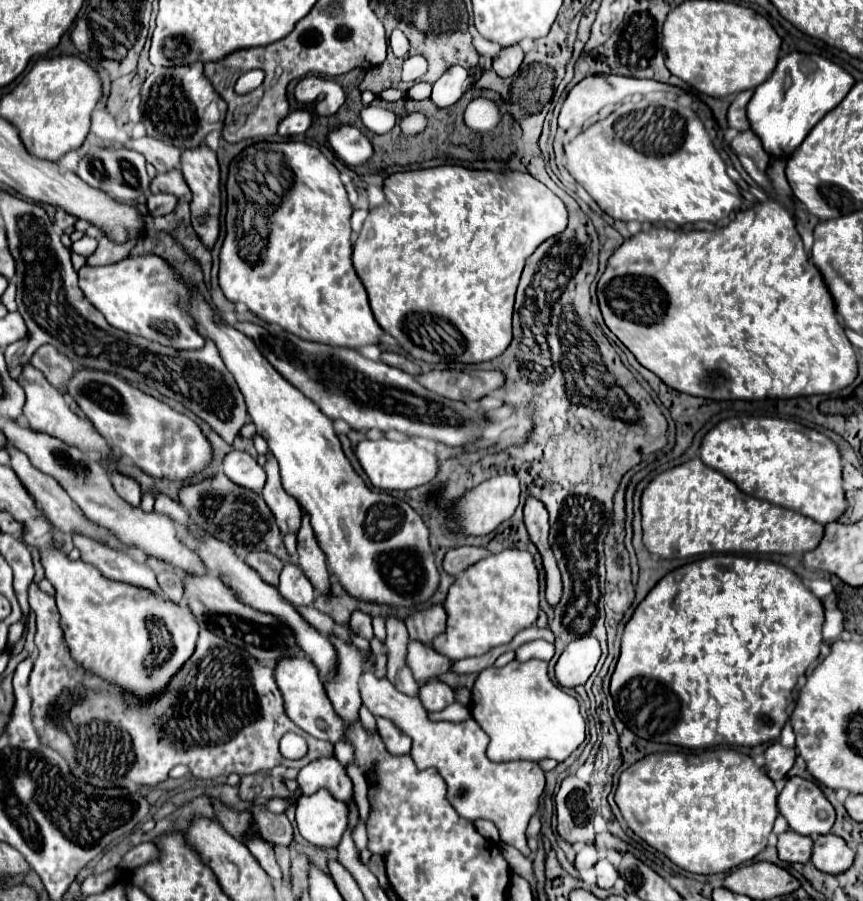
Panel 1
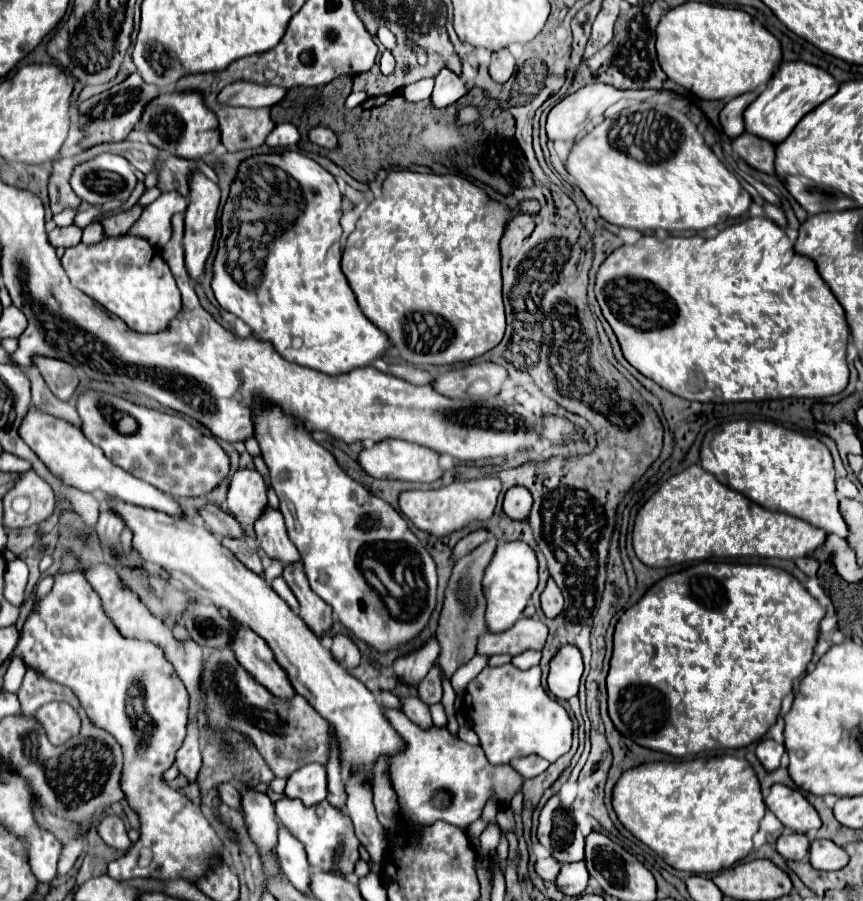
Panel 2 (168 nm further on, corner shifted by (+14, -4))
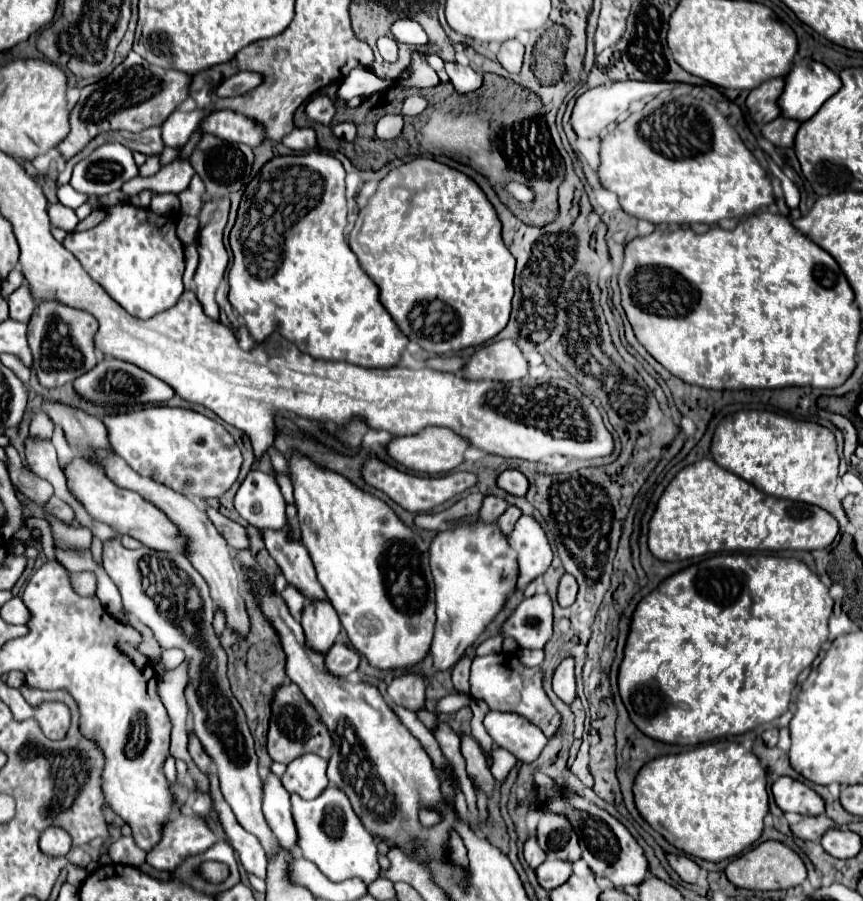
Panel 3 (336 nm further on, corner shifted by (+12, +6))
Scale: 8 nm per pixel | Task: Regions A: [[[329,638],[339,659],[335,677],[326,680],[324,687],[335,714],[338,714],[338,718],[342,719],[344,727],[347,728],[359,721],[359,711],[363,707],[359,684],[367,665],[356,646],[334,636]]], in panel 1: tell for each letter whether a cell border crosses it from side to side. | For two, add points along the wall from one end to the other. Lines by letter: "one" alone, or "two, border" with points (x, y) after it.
A: one

